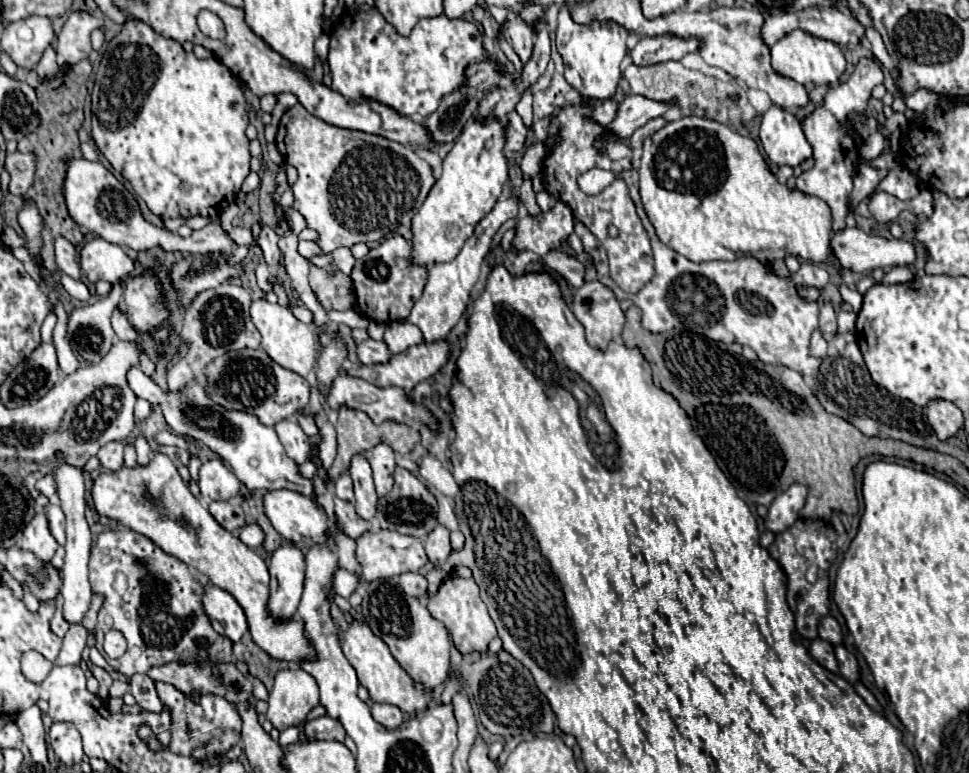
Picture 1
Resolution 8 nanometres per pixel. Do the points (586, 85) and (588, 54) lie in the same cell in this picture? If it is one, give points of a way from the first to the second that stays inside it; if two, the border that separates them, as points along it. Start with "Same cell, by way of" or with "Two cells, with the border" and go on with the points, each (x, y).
Same cell, by way of (593, 70)

